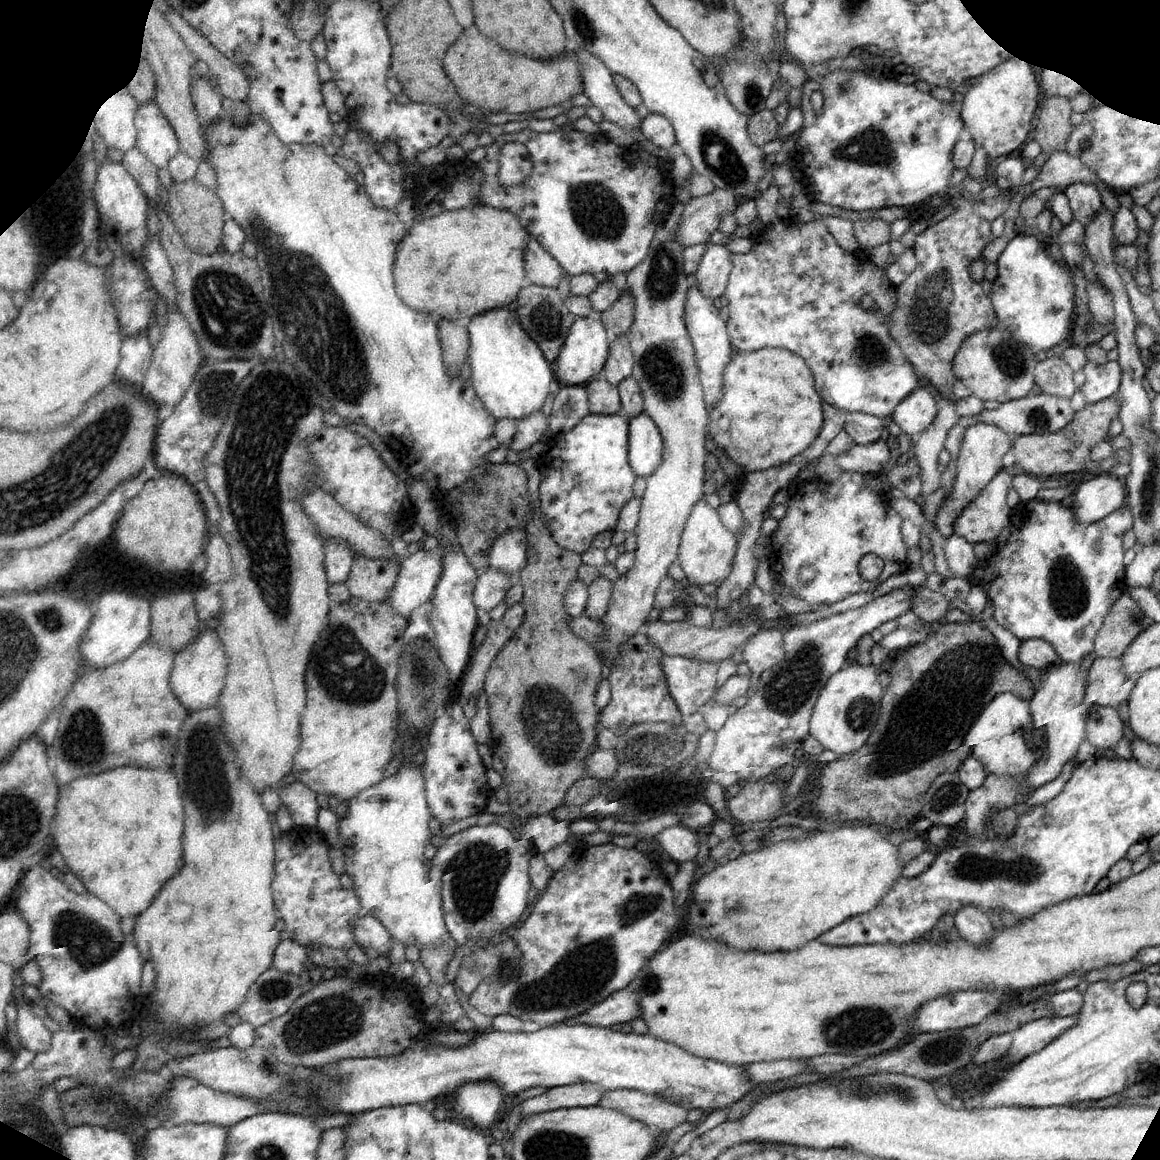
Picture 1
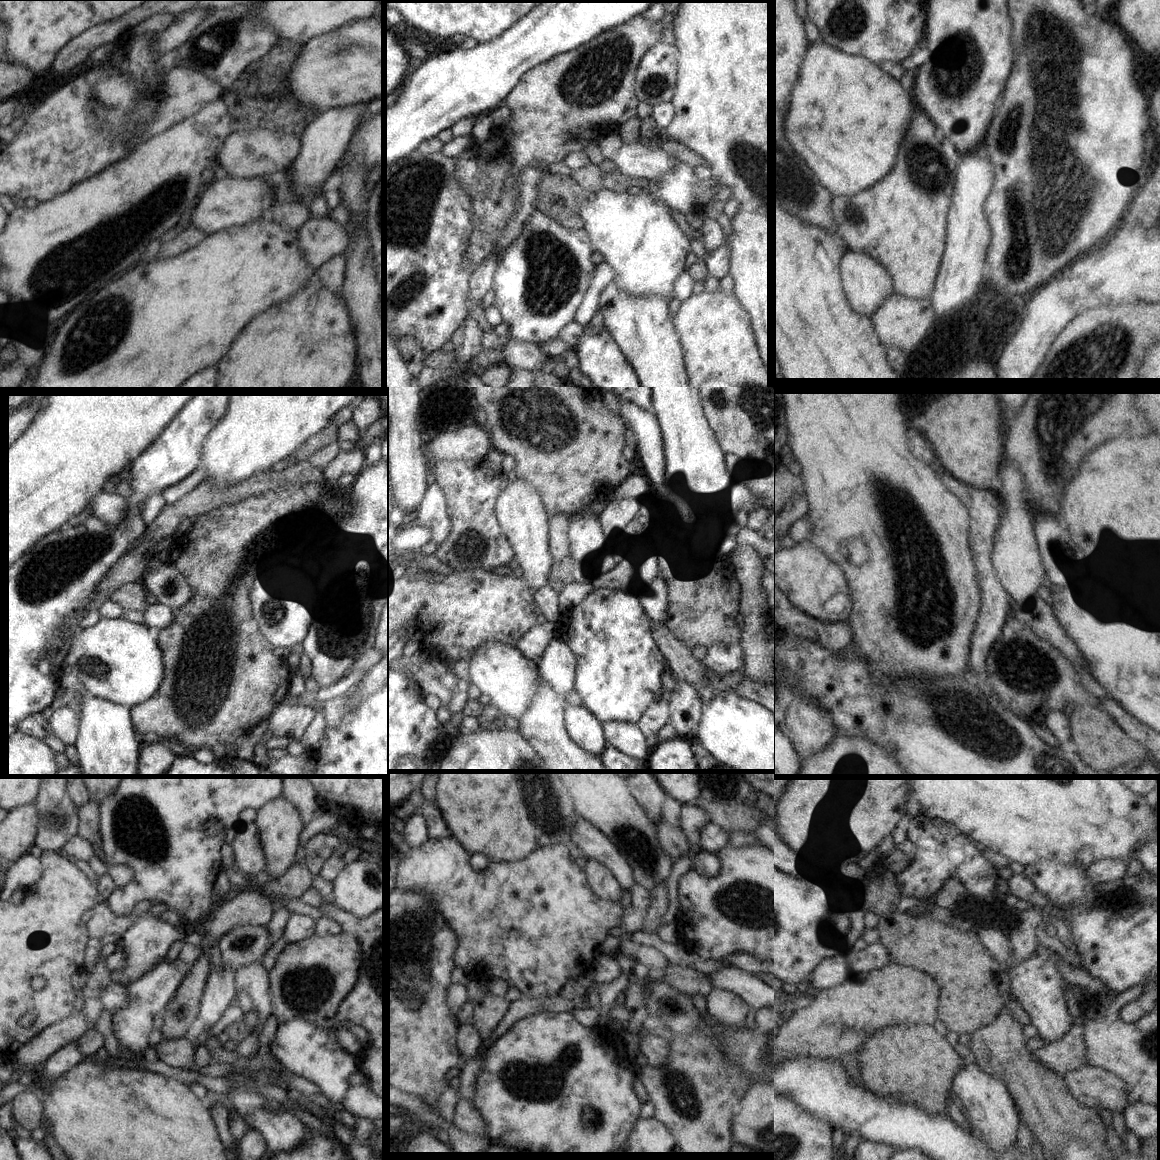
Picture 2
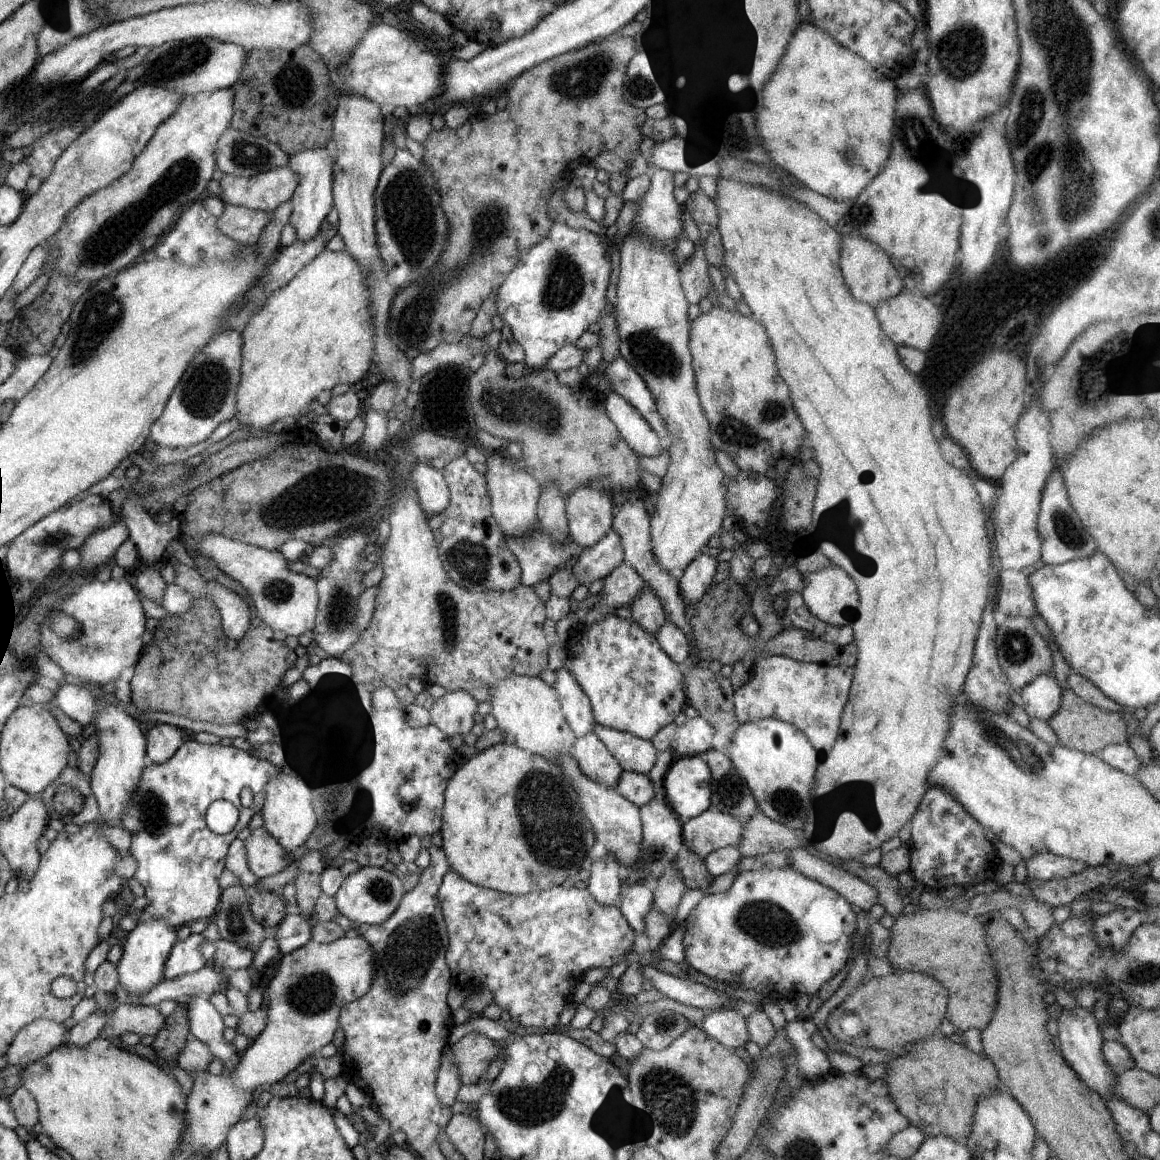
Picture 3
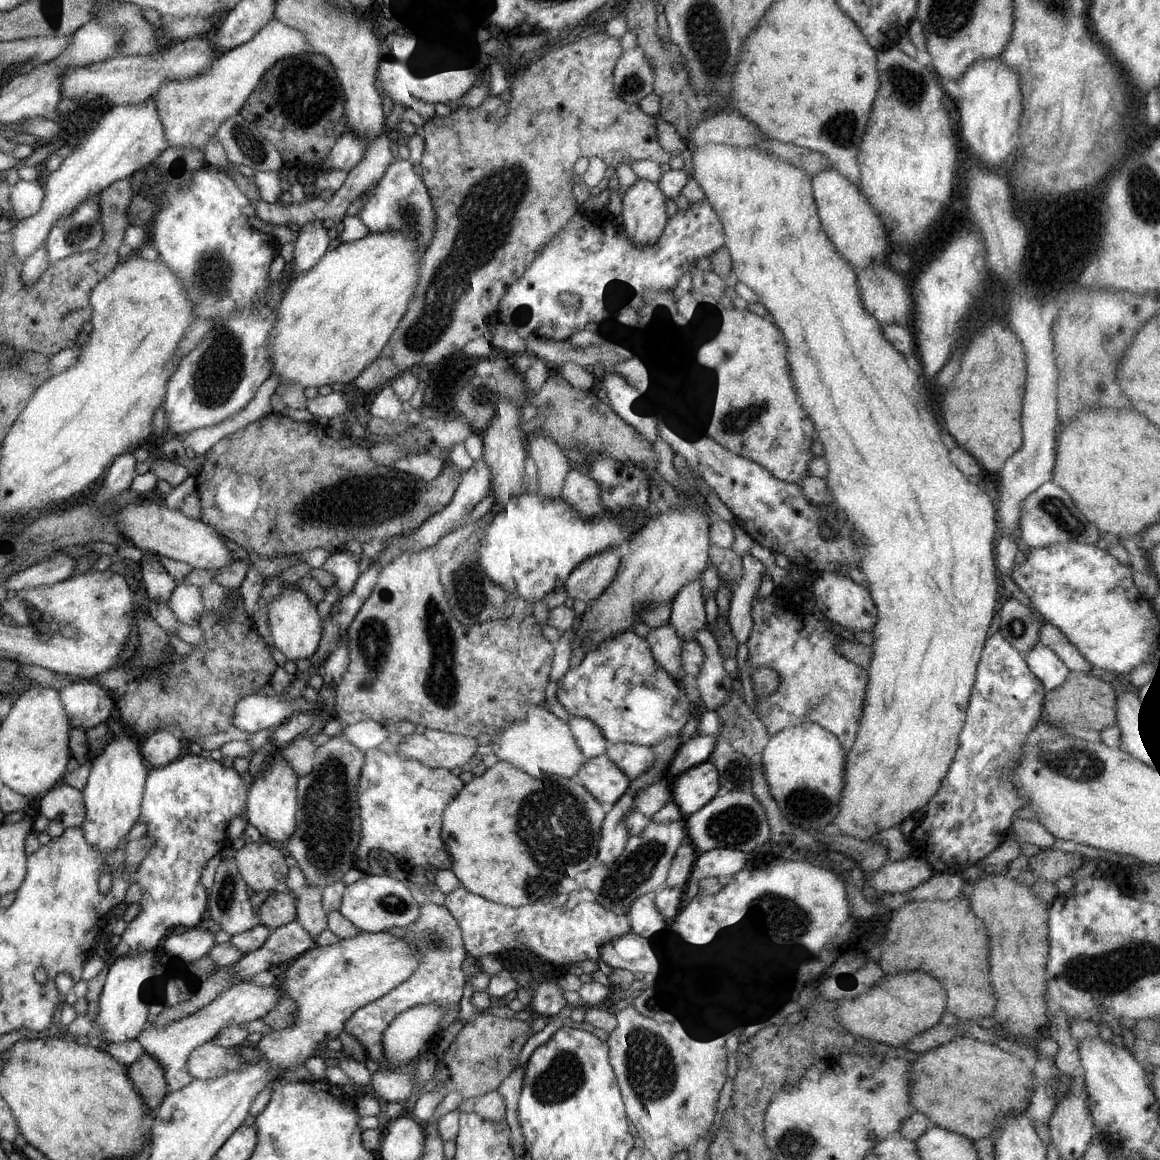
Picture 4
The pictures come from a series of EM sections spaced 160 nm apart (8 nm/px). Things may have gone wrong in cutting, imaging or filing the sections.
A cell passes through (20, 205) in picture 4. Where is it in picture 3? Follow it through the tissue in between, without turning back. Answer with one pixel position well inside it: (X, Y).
(6, 207)

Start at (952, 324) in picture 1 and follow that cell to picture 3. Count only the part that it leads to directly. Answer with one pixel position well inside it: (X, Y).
(395, 1037)

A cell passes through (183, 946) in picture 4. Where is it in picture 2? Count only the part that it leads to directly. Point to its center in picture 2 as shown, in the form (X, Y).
(149, 995)

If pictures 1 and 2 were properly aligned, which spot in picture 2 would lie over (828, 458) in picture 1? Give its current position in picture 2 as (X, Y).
(413, 785)

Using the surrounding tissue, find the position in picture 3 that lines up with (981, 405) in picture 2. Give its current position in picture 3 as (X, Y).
(1000, 399)

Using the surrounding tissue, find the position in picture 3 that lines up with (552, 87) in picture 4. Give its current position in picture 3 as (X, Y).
(558, 92)

